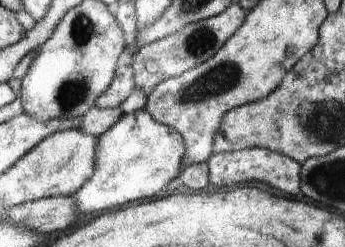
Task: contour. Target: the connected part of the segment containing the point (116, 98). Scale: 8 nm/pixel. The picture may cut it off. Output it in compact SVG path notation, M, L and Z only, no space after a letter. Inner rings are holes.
M131 60L119 61L118 72L109 90L97 100L98 109L119 107L134 92L137 86Z

